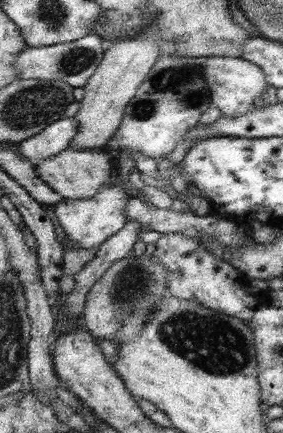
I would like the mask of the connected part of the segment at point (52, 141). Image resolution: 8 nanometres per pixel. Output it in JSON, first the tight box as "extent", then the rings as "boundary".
{"extent":[19,116,79,166],"boundary":[[[64,116],[46,126],[40,134],[19,143],[20,156],[35,166],[66,150],[77,131],[79,126],[75,118]]]}

